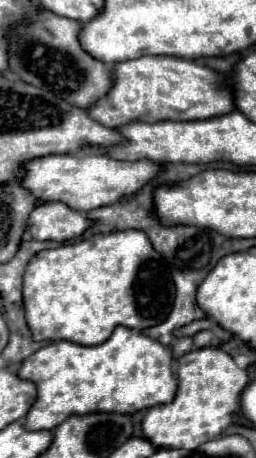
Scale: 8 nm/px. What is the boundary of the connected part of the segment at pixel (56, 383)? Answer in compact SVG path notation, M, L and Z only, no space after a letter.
M116 327L108 341L92 347L54 341L24 359L22 369L18 371L22 379L34 381L38 387L38 399L28 411L24 427L28 431L52 431L70 415L86 415L94 411L132 415L154 405L170 403L178 387L172 361L174 357L168 345L128 327Z

